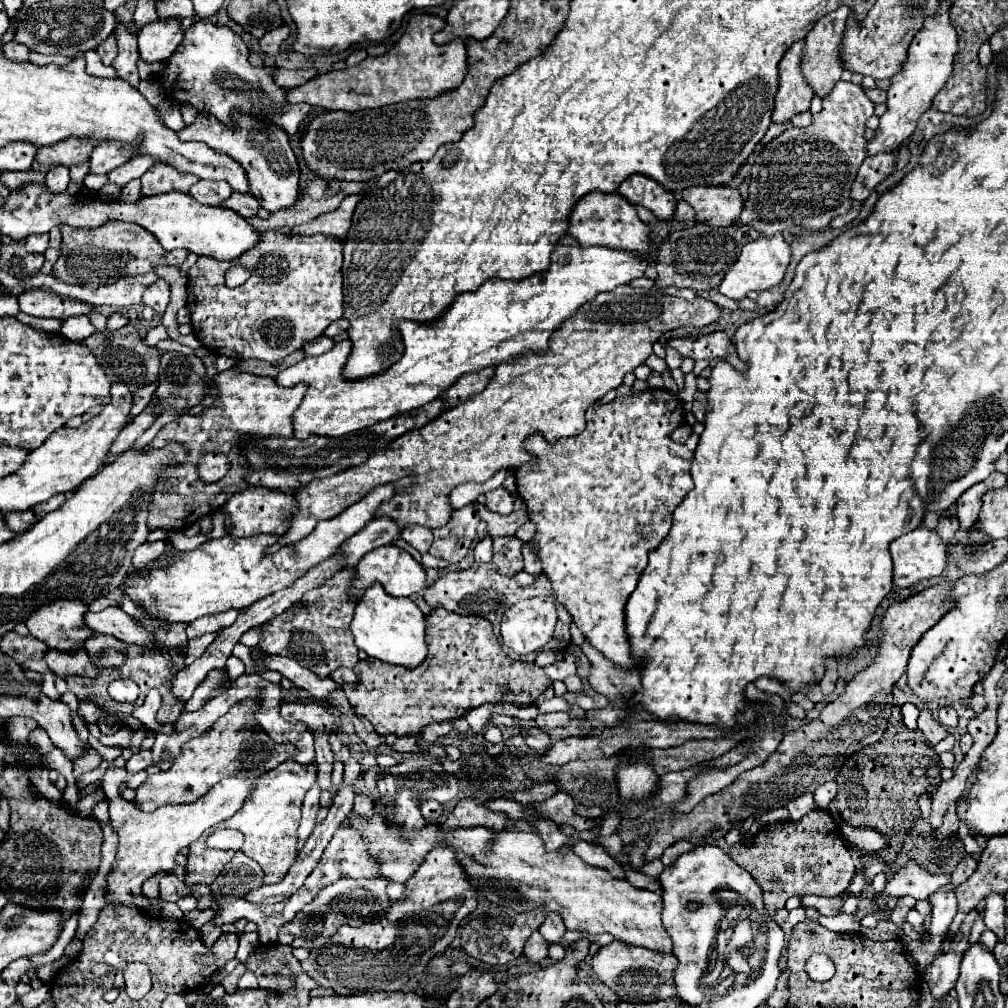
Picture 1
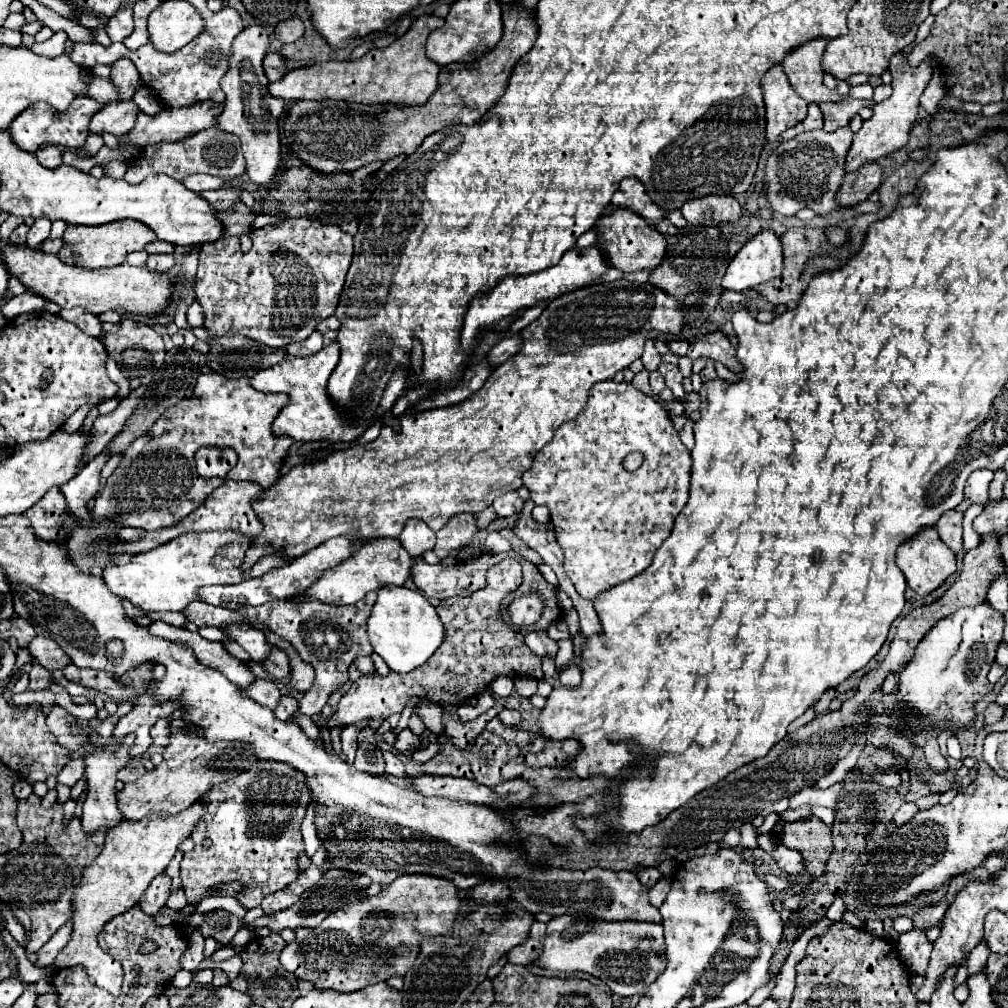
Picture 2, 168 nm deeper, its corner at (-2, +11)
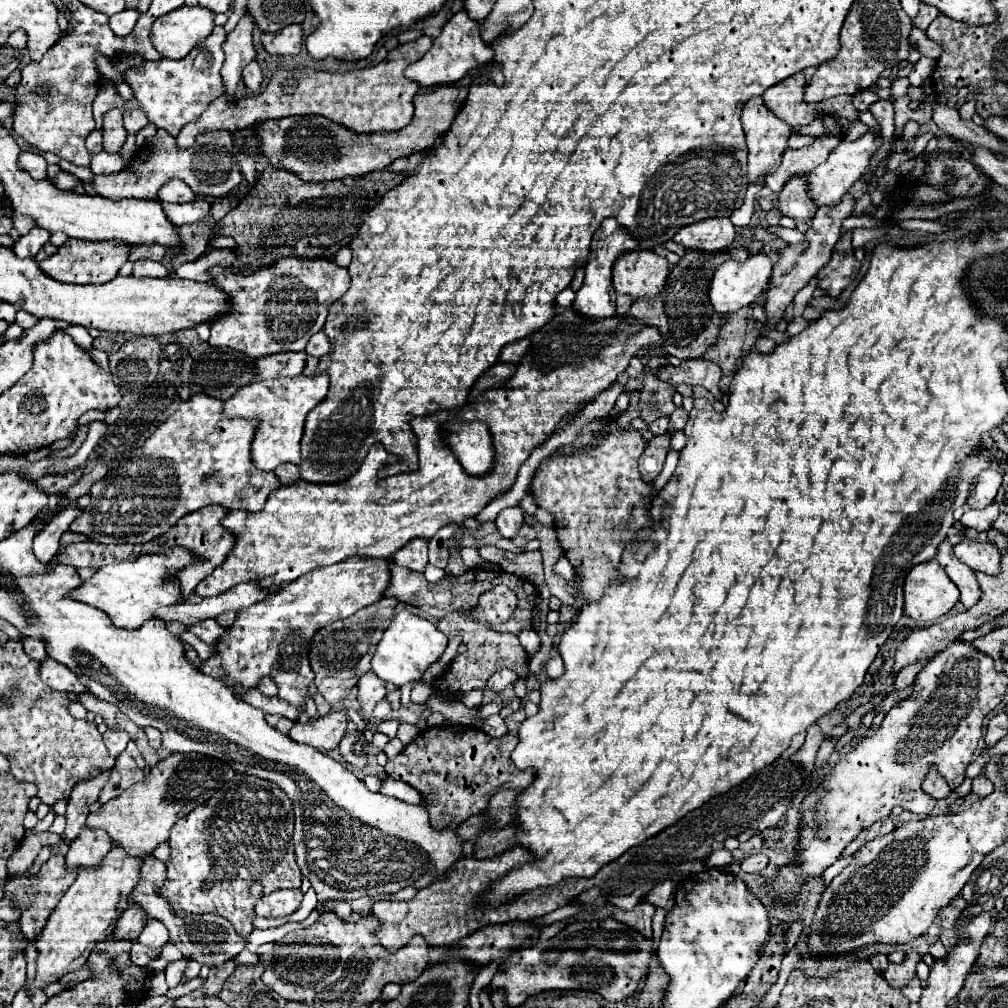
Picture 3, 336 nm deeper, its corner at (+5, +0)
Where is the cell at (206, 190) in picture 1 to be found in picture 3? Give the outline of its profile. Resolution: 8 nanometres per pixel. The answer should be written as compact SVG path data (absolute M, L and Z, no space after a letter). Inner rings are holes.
M169 180L167 184L163 184L163 188L159 188L157 198L163 202L193 202L195 194L181 180Z

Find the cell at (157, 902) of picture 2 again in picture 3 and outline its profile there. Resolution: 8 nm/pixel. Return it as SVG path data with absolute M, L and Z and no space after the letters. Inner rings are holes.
M139 906L127 908L117 920L115 932L109 936L109 940L135 940L143 930L143 916L145 912Z

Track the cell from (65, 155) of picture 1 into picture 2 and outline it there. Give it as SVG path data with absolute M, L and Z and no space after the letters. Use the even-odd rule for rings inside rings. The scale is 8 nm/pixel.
M122 101L122 103L110 103L102 107L90 121L90 133L92 135L104 135L112 133L116 137L126 135L136 121L136 103L134 101Z

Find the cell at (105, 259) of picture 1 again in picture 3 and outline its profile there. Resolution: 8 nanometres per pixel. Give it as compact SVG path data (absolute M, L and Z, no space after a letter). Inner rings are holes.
M67 240L51 258L39 264L41 272L53 280L67 284L103 284L117 276L117 270L127 262L129 246L123 242L87 242L87 240Z

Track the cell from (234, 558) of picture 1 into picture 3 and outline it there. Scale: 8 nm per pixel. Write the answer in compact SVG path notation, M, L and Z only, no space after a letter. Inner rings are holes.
M171 548L167 552L159 554L145 554L131 562L113 562L105 568L99 568L89 580L85 580L75 592L71 592L73 600L93 604L93 608L99 608L107 616L111 616L111 622L119 628L135 630L145 620L151 618L151 614L161 606L171 606L183 602L179 584L175 580L167 580L167 574L179 572L179 568L185 568L191 564L191 552L185 548Z

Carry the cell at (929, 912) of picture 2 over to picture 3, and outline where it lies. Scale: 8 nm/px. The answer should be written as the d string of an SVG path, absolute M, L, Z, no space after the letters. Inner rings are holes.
M909 952L903 964L889 964L885 978L893 988L905 988L915 978L915 964L921 960L917 952Z

